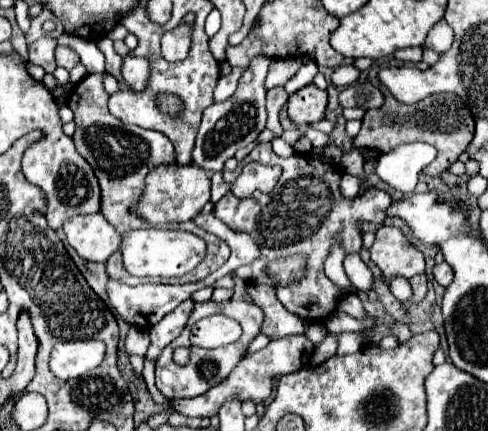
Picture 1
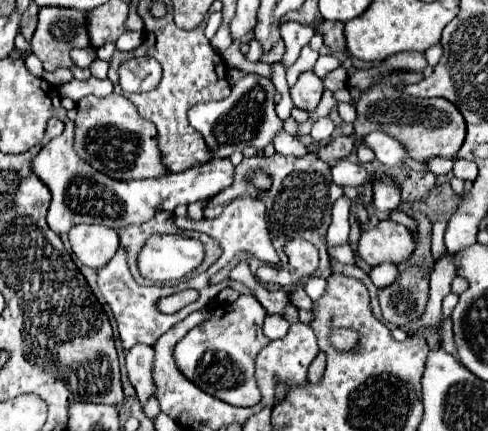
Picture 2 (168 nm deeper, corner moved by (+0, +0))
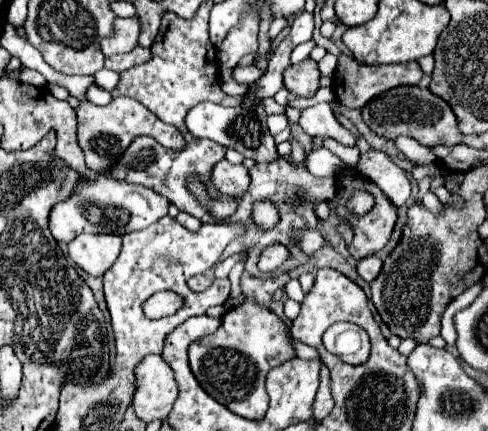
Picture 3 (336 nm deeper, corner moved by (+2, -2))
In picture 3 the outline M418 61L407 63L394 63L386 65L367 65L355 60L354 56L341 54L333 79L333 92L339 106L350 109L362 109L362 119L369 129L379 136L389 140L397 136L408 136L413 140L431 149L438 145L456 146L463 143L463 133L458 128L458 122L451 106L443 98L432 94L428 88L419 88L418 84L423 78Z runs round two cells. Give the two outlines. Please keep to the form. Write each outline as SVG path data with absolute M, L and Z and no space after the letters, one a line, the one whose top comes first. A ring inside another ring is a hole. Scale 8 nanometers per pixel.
M341 54L338 58L338 64L333 79L333 92L335 93L336 102L339 106L350 109L363 109L369 100L387 92L398 86L415 86L418 85L424 73L421 70L418 61L407 63L394 63L386 65L367 65L361 64L355 60L354 56Z
M418 85L398 86L398 88L387 90L387 92L375 96L363 107L362 119L372 132L389 140L401 135L408 136L422 144L422 146L431 149L438 145L456 146L456 144L463 143L464 134L458 128L458 122L451 106L443 98L432 94L428 88L419 88Z

